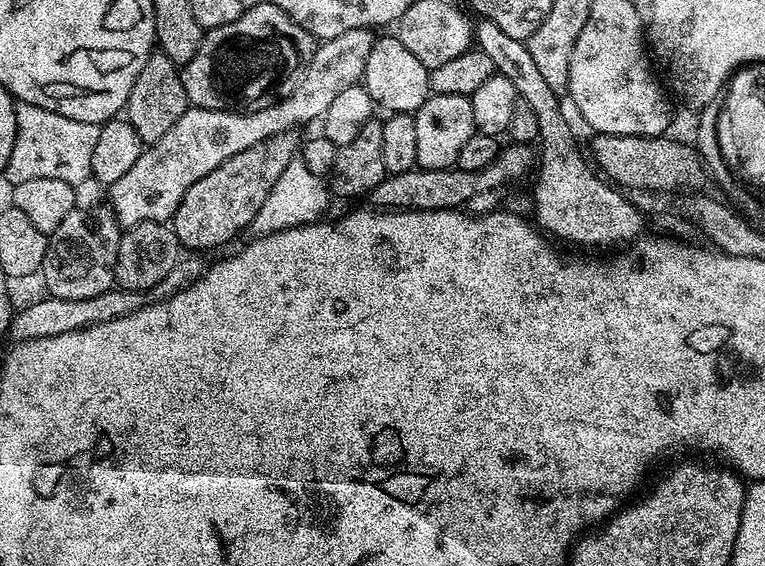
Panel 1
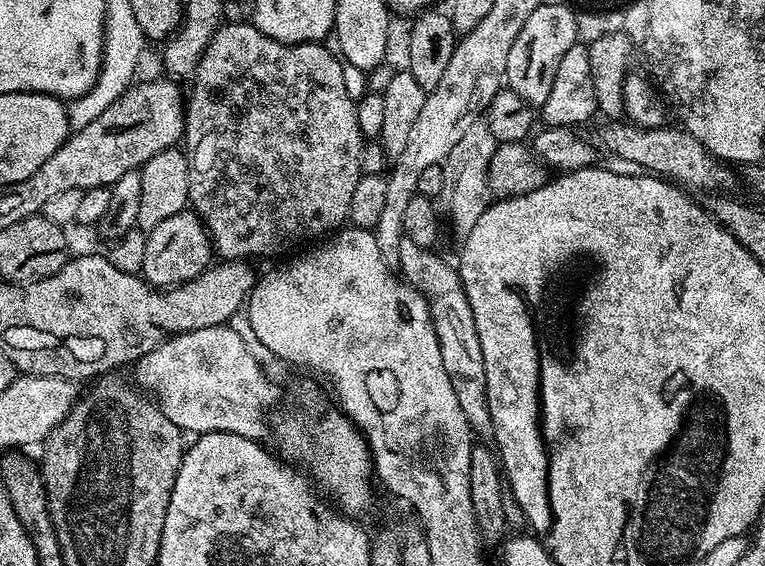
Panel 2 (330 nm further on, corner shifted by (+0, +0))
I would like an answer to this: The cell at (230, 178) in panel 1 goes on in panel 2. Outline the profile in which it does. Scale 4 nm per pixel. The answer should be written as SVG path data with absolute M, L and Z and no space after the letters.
M191 210L174 214L174 218L166 218L147 233L146 258L142 258L140 272L154 288L167 290L177 284L185 284L198 274L206 271L214 260L212 239L199 216Z

